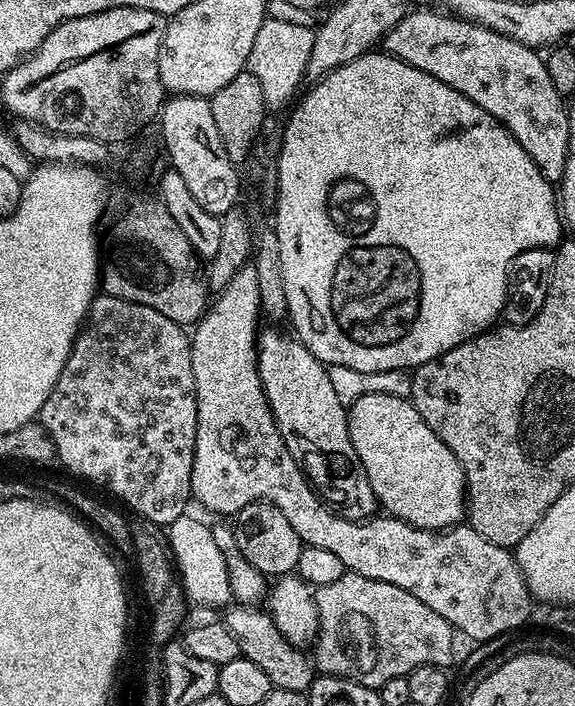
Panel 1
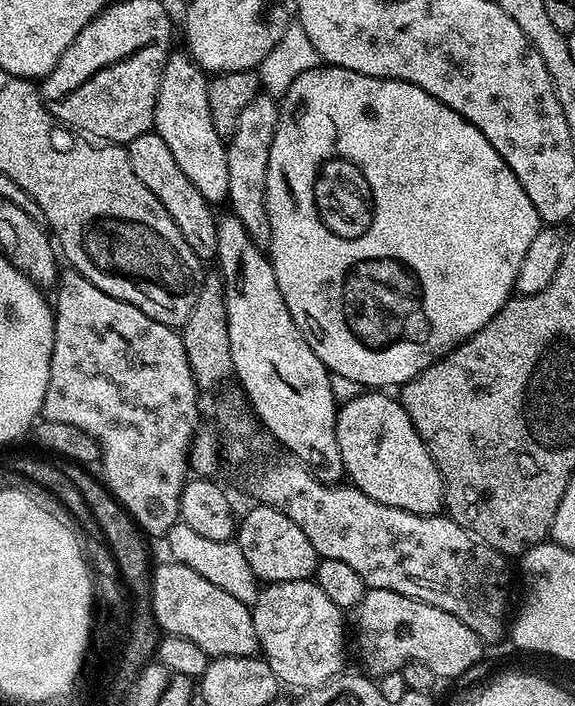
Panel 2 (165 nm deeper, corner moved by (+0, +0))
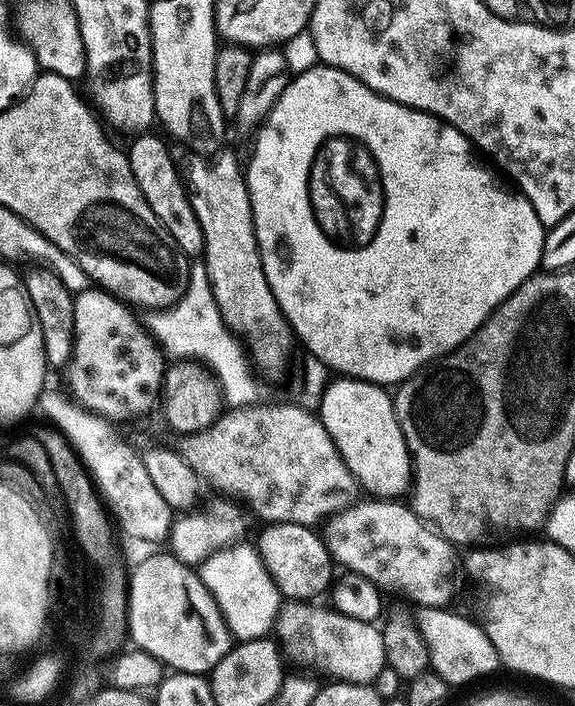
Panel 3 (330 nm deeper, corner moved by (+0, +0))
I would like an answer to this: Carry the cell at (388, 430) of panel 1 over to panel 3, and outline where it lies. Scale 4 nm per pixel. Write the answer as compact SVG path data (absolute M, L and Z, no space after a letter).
M333 379L322 394L318 415L342 462L369 497L400 498L411 489L412 453L406 446L402 426L398 426L396 406L387 387L368 380Z

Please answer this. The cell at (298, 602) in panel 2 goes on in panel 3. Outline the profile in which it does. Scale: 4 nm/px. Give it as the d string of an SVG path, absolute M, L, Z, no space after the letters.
M289 601L281 607L281 611L276 616L274 634L279 645L286 653L287 661L318 670L328 675L329 679L339 680L341 683L366 685L375 683L378 674L381 673L384 667L387 667L385 643L382 642L381 636L382 630L376 624L349 618L330 606L318 605L319 603L316 602Z

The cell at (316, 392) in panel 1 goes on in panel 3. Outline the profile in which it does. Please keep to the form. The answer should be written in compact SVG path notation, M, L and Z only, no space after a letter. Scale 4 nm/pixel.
M227 150L221 151L213 160L216 160L213 164L196 164L186 172L188 197L194 206L194 214L198 214L198 226L202 226L204 239L202 263L208 272L208 280L212 283L214 302L222 314L224 325L233 336L242 341L255 371L276 380L288 368L288 359L292 356L292 344L294 345L294 333L274 298L274 290L270 290L270 282L266 282L266 270L262 270L248 181L242 171L241 161L239 164L235 154Z

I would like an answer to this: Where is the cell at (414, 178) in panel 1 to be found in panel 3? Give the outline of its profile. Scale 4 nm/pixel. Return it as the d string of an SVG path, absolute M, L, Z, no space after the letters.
M317 66L305 72L293 75L291 79L289 79L286 90L282 90L278 102L270 110L270 114L264 119L263 124L260 125L255 136L256 145L252 148L252 157L249 158L248 164L246 160L246 179L248 181L250 202L252 203L252 217L254 218L256 241L258 242L258 250L262 258L262 270L266 270L266 282L270 282L270 290L274 290L274 298L278 302L282 314L288 320L288 324L292 327L295 339L299 341L299 343L301 340L301 342L308 347L308 351L306 351L307 355L309 357L316 357L324 363L329 370L339 374L341 377L354 380L368 380L372 384L381 386L399 386L403 384L404 381L411 378L419 368L425 368L428 364L432 363L432 361L440 359L440 357L446 355L447 352L453 352L462 342L466 342L466 338L470 338L474 334L474 330L478 330L478 326L482 326L484 319L489 316L511 292L518 290L518 286L522 286L522 282L526 282L537 269L540 268L542 246L544 245L544 238L546 235L546 225L542 222L538 222L538 214L534 214L534 206L530 206L530 202L525 198L523 192L517 190L515 187L509 186L507 183L504 183L505 185L500 184L501 177L497 175L491 167L488 169L486 165L480 164L481 157L478 155L477 149L454 126L450 126L446 121L439 120L437 116L432 116L428 112L423 112L417 108L411 108L405 104L394 102L390 98L386 98L382 94L370 90L370 86L358 82L358 78L354 78L342 70L329 68L327 66Z

